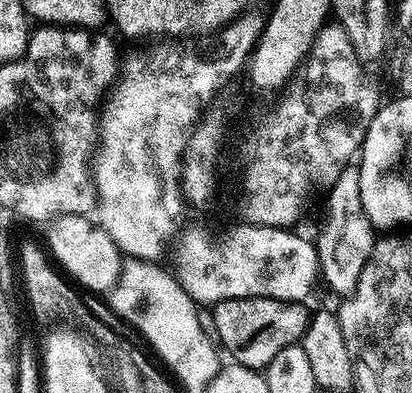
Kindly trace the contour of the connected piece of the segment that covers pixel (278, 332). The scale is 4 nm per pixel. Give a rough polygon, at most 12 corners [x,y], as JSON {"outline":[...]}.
{"outline":[[219,301],[215,340],[231,360],[263,371],[303,342],[299,301]]}

